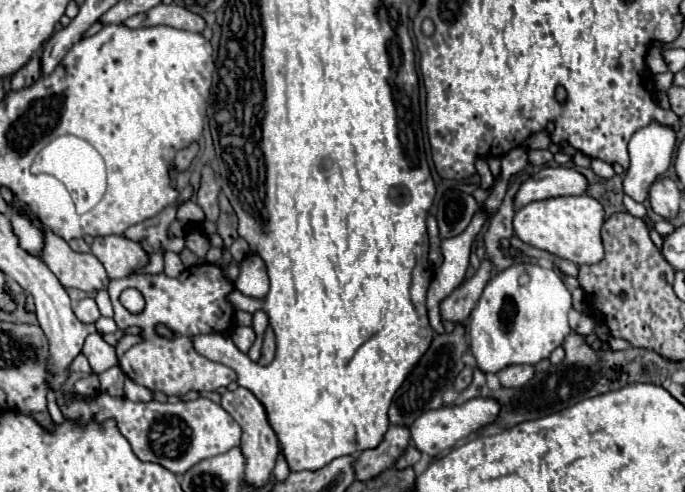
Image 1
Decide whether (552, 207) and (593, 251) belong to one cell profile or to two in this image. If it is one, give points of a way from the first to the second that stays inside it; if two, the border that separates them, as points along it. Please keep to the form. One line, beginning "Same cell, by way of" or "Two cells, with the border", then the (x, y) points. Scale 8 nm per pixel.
Same cell, by way of (554, 222)

